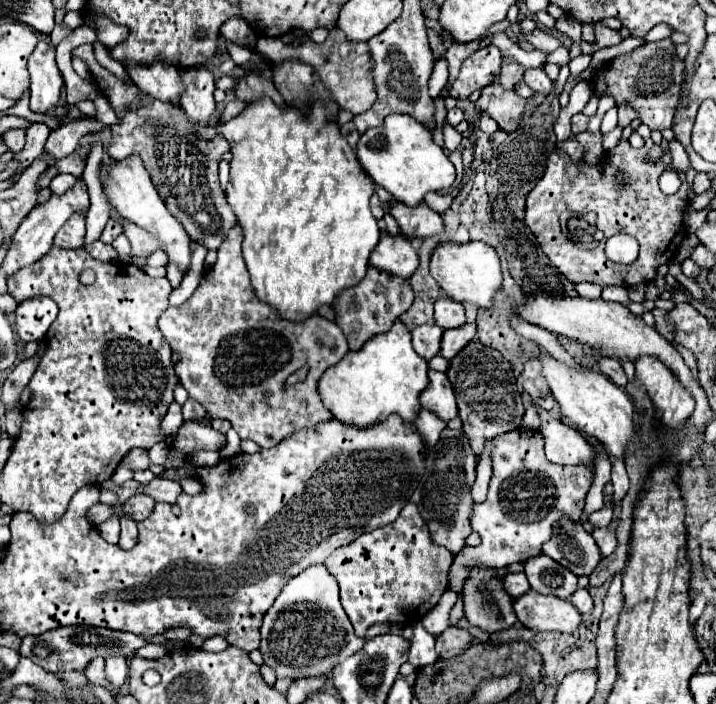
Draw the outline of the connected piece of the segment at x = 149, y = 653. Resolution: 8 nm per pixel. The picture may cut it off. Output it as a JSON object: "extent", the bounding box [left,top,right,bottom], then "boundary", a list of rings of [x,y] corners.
{"extent":[138,644,166,660],"boundary":[[[148,644],[138,650],[138,656],[146,660],[156,660],[156,658],[162,658],[164,654],[166,654],[166,648],[162,644]]]}

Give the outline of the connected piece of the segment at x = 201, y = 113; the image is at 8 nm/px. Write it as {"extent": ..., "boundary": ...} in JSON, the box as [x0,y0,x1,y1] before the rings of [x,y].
{"extent":[180,68,216,124],"boundary":[[[206,68],[180,70],[186,92],[180,96],[180,108],[192,124],[206,124],[216,108],[214,102],[214,76]]]}

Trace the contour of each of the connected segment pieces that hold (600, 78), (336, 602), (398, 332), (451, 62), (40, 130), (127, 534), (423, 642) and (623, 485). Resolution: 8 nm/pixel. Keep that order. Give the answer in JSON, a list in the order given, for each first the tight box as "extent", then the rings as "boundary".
[{"extent":[590,38,684,132],"boundary":[[[666,38],[658,42],[646,42],[630,54],[612,58],[600,70],[596,70],[590,84],[594,96],[612,96],[616,106],[630,104],[638,112],[642,124],[646,124],[650,130],[664,132],[666,128],[672,128],[682,78],[684,62],[676,56],[676,46]]]},{"extent":[260,564,366,678],"boundary":[[[318,564],[294,576],[280,592],[272,608],[264,616],[260,628],[260,654],[276,678],[310,678],[326,676],[336,664],[358,652],[366,638],[358,638],[340,604],[338,584],[328,570]]]},{"extent":[318,320,428,428],"boundary":[[[396,320],[392,330],[368,340],[358,352],[348,352],[336,366],[330,366],[318,382],[318,392],[324,400],[324,406],[328,406],[328,410],[332,412],[332,416],[344,424],[358,428],[382,422],[390,414],[398,414],[404,422],[412,424],[422,408],[420,394],[426,388],[428,388],[428,362],[414,352],[410,342],[410,330],[400,320]]]},{"extent":[446,42,476,84],"boundary":[[[470,42],[470,44],[460,44],[460,46],[450,46],[446,48],[446,60],[448,60],[448,66],[450,66],[450,78],[448,78],[448,84],[454,82],[454,78],[458,76],[458,68],[460,68],[460,62],[472,52],[476,50],[476,42]]]},{"extent":[16,122,50,168],"boundary":[[[32,122],[26,128],[26,146],[22,152],[16,154],[16,160],[20,160],[20,168],[30,166],[32,160],[44,152],[44,144],[46,144],[48,134],[50,134],[50,128],[42,122]]]},{"extent":[114,504,138,550],"boundary":[[[124,504],[114,506],[114,514],[120,518],[120,526],[122,526],[122,534],[120,534],[118,544],[128,550],[128,548],[132,548],[136,544],[136,536],[138,536],[136,522],[132,518],[128,518],[128,514],[124,514]]]},{"extent":[408,624,438,668],"boundary":[[[418,624],[418,636],[412,636],[410,640],[410,654],[408,662],[416,668],[422,668],[434,660],[438,660],[438,654],[434,652],[434,636],[428,634],[422,624]]]},{"extent":[611,458,630,500],"boundary":[[[616,458],[612,461],[611,482],[614,484],[614,492],[616,492],[614,498],[622,500],[630,485],[624,460]]]}]

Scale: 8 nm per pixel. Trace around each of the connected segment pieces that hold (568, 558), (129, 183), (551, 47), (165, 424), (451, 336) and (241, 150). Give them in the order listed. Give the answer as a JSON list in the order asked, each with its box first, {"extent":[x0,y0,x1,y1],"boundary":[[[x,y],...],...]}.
[{"extent":[542,516,600,576],"boundary":[[[568,516],[558,522],[558,532],[542,546],[542,552],[576,576],[590,576],[600,562],[600,550],[590,532],[584,530],[582,522],[572,522]]]},{"extent":[106,156,192,274],"boundary":[[[136,156],[128,158],[126,162],[116,162],[112,166],[108,166],[108,186],[106,186],[106,194],[112,202],[112,206],[130,222],[138,224],[140,228],[148,230],[154,238],[160,240],[164,254],[168,256],[168,264],[178,266],[184,274],[190,270],[190,258],[192,258],[192,240],[188,238],[186,230],[180,226],[180,222],[168,212],[168,208],[164,206],[160,194],[156,192],[150,174],[146,172],[146,168],[142,166],[142,160]]]},{"extent":[526,30,562,52],"boundary":[[[534,30],[526,36],[526,40],[534,46],[534,50],[542,50],[542,52],[554,52],[556,48],[562,46],[562,42],[558,38],[554,38],[552,34],[546,34],[542,30]]]},{"extent":[160,402,182,438],"boundary":[[[172,402],[172,406],[168,408],[168,414],[164,416],[162,420],[162,426],[160,426],[160,436],[164,438],[170,438],[172,434],[176,434],[176,430],[182,426],[182,406],[178,406],[176,402]]]},{"extent":[440,324,476,360],"boundary":[[[464,324],[464,326],[458,326],[458,328],[452,328],[452,330],[444,330],[444,336],[442,336],[442,350],[440,354],[450,360],[452,356],[456,356],[470,340],[474,340],[476,336],[476,324]]]},{"extent":[196,98,380,322],"boundary":[[[264,98],[264,100],[258,100],[258,102],[252,102],[246,106],[246,110],[242,114],[238,114],[236,118],[232,118],[230,122],[224,122],[220,126],[200,126],[196,130],[196,136],[198,138],[204,138],[204,140],[210,140],[214,136],[218,136],[218,132],[228,140],[230,144],[230,152],[232,152],[232,162],[230,162],[230,182],[226,186],[226,198],[228,198],[228,204],[232,206],[232,212],[236,214],[236,220],[238,224],[242,226],[244,230],[244,242],[242,242],[242,252],[244,252],[244,262],[246,262],[246,268],[250,272],[250,280],[252,280],[252,288],[258,296],[258,300],[262,302],[268,302],[272,308],[276,308],[278,316],[288,320],[288,322],[304,322],[308,318],[312,318],[314,314],[318,314],[318,308],[320,306],[332,306],[336,296],[344,290],[344,288],[350,288],[350,286],[356,286],[364,276],[366,276],[366,270],[368,270],[368,256],[370,252],[376,248],[378,240],[380,240],[380,228],[378,228],[378,220],[372,216],[370,212],[370,196],[374,194],[374,184],[372,184],[372,178],[360,168],[352,148],[348,146],[346,138],[342,138],[340,134],[340,128],[332,122],[328,122],[326,118],[326,110],[320,102],[316,102],[310,110],[310,114],[304,118],[300,116],[298,110],[292,110],[292,108],[278,108],[270,98]]]}]

